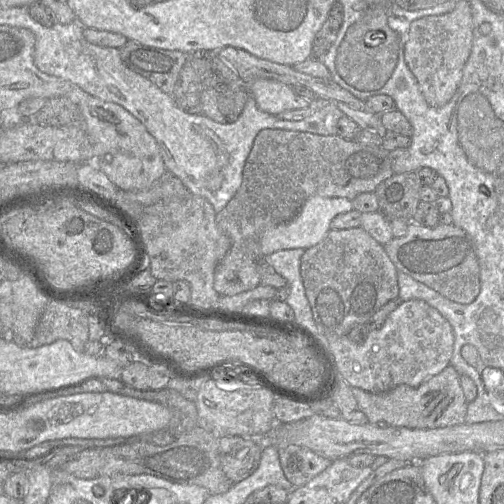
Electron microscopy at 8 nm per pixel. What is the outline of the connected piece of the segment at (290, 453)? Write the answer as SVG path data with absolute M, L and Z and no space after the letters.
M297 445L279 448L278 452L284 475L295 488L307 484L332 462L308 448Z

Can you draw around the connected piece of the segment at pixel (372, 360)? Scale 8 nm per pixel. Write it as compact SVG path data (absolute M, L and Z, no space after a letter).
M419 299L401 302L388 315L384 324L371 331L361 343L353 342L347 336L327 335L326 338L338 373L351 387L371 393L387 392L402 384L417 387L428 378L439 374L450 365L455 340L450 323L434 307Z

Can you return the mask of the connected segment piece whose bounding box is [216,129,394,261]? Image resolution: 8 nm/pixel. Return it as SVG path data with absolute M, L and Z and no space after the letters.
M263 129L255 137L252 149L246 159L243 174L242 183L234 195L234 197L228 202L228 204L216 214L216 224L218 228L230 238L231 247L240 249L247 254L253 260L259 260L262 258L260 249L260 238L262 234L278 225L285 224L291 221L300 211L305 201L311 196L322 196L327 198L347 198L353 200L361 193L374 192L376 187L384 180L391 177L394 172L391 167L389 152L380 146L368 146L357 142L356 140L347 140L338 135L318 135L310 132L282 130L282 129Z

